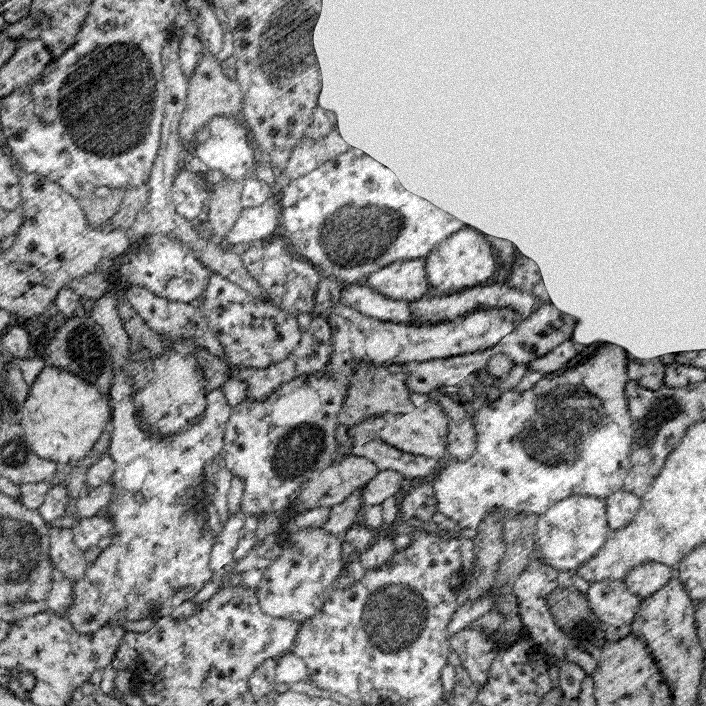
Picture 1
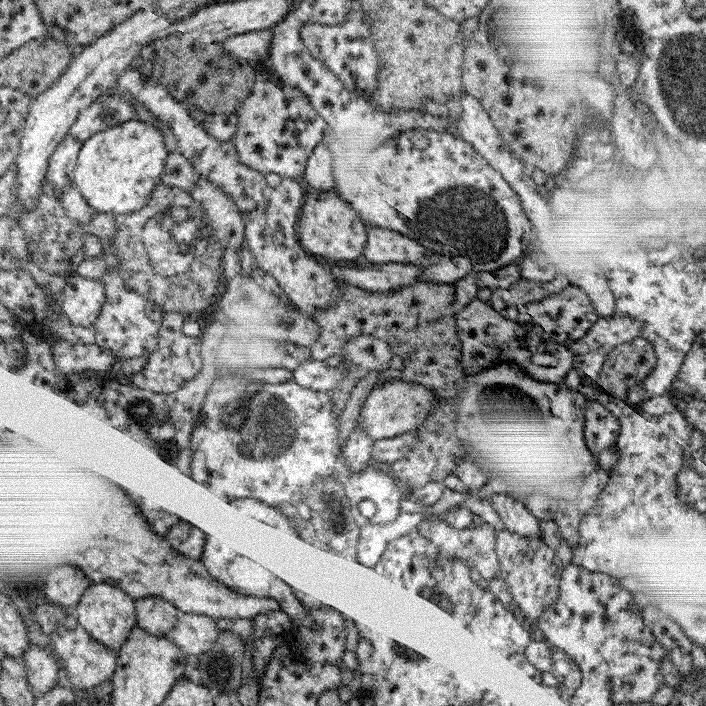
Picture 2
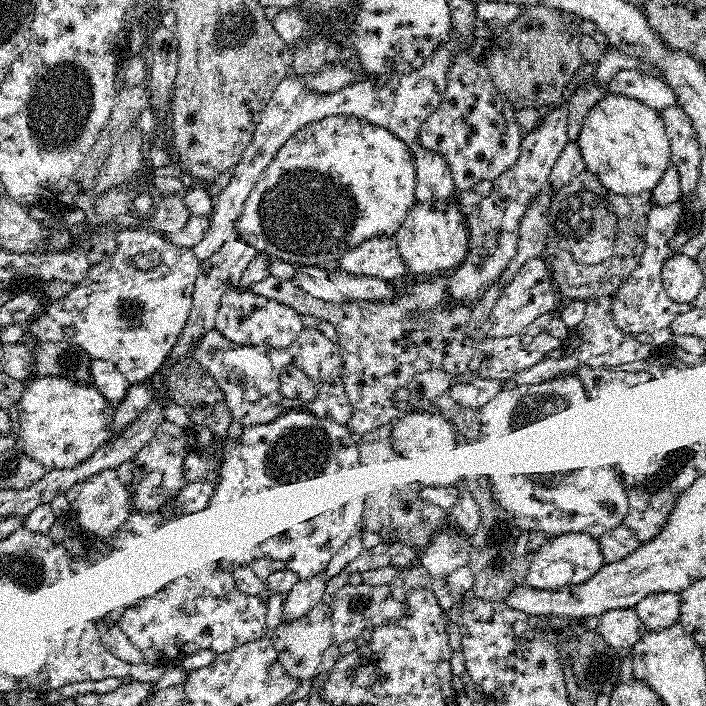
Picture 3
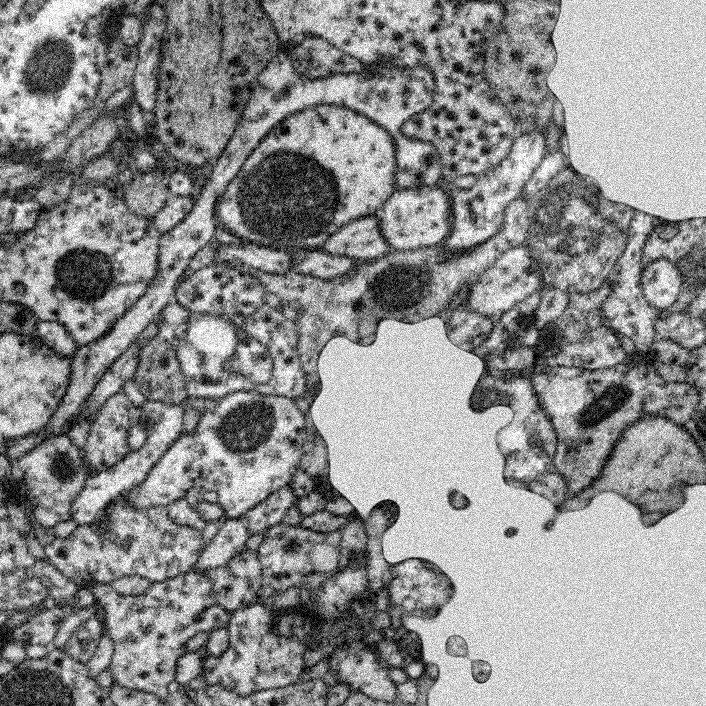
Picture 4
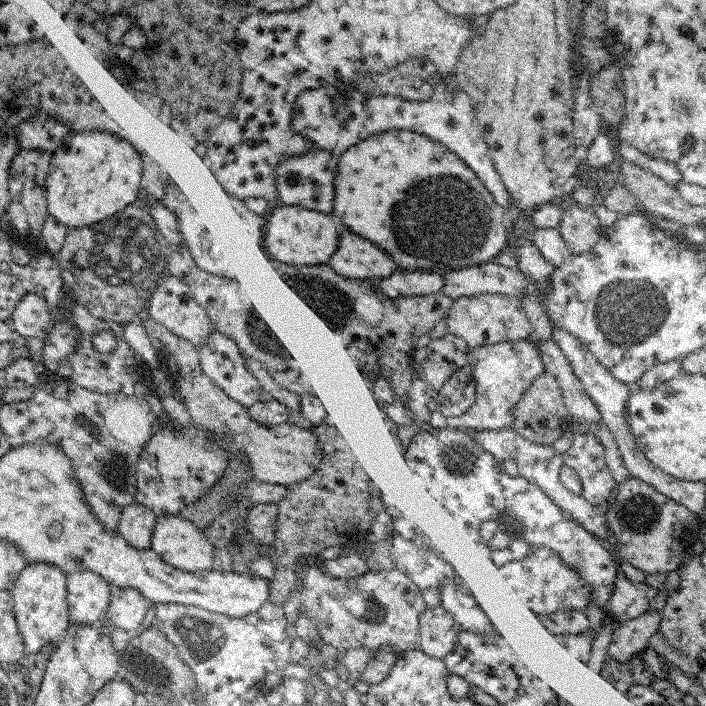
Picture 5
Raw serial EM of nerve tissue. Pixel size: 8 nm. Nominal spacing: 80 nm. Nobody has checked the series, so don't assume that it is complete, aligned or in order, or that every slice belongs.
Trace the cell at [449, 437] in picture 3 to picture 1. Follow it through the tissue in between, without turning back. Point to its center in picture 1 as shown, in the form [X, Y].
[418, 426]

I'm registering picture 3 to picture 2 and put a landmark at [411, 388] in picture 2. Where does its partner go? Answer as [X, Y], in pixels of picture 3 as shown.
[396, 422]

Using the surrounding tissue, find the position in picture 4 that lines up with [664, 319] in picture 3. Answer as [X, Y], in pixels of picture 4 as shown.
[642, 321]

